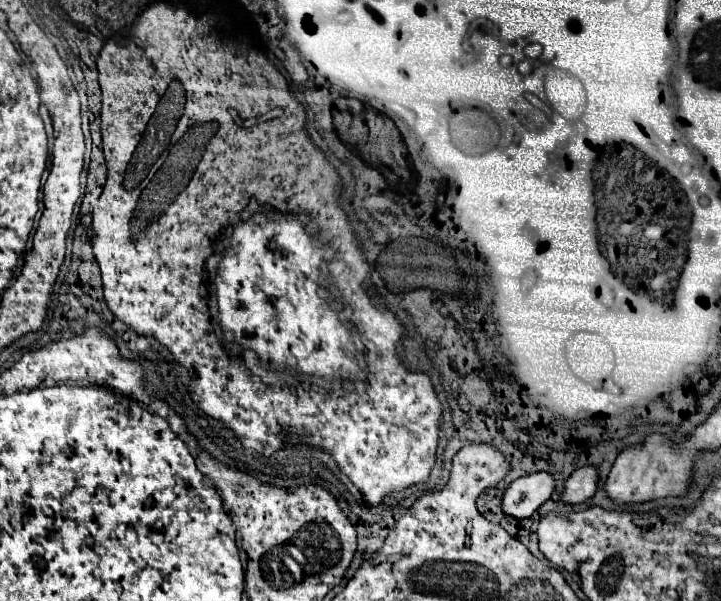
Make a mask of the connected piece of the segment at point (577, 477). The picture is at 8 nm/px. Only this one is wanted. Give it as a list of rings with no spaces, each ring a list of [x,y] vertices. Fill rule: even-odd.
[[[595,466],[577,468],[565,484],[563,500],[571,502],[571,504],[579,504],[579,502],[593,498],[595,490],[597,490],[597,482],[599,482],[599,472]]]

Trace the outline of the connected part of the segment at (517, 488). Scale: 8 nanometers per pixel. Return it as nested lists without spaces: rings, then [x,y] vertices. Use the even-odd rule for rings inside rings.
[[[533,472],[517,478],[505,490],[503,512],[513,518],[529,518],[555,492],[555,476],[551,472]]]

